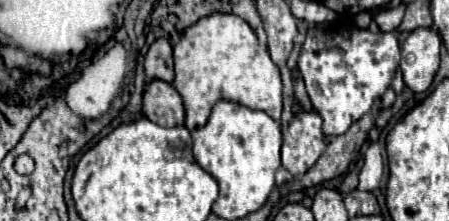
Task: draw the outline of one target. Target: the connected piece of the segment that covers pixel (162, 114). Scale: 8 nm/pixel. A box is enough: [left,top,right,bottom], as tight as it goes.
[143,79,185,127]

